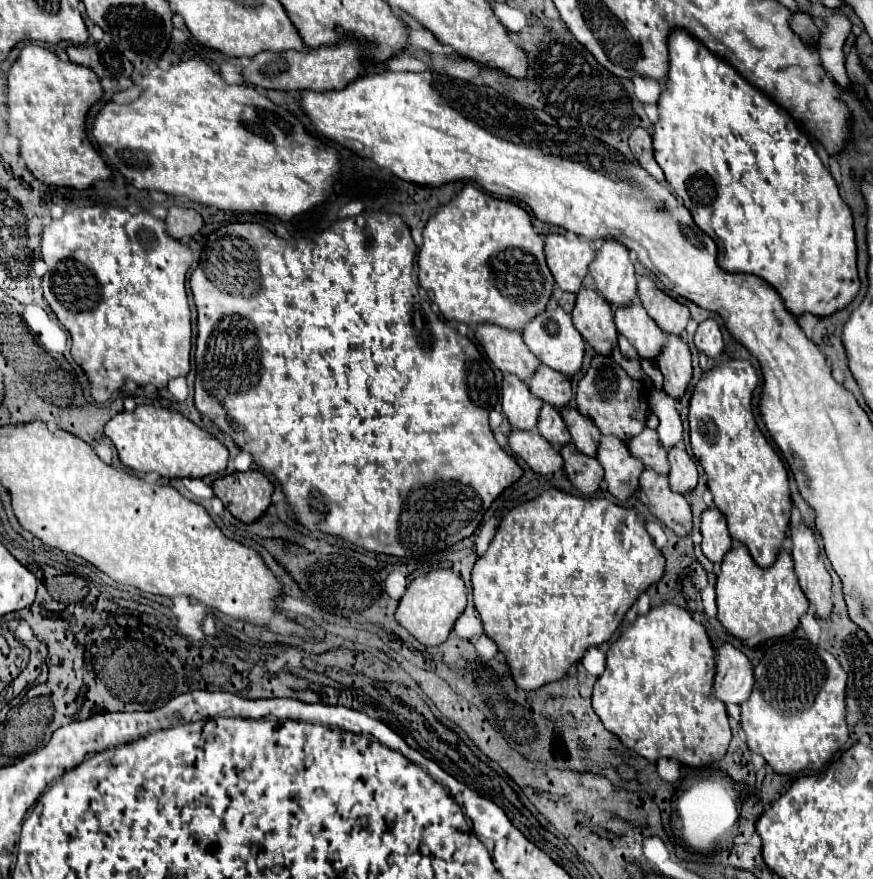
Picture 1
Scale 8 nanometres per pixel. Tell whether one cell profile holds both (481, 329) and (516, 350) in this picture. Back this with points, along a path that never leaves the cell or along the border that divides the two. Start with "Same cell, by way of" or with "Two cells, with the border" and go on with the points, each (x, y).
Same cell, by way of (502, 335)

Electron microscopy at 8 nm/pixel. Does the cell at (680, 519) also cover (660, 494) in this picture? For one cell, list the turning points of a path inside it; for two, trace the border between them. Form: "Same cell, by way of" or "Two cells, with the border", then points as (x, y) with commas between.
Same cell, by way of (670, 506)

